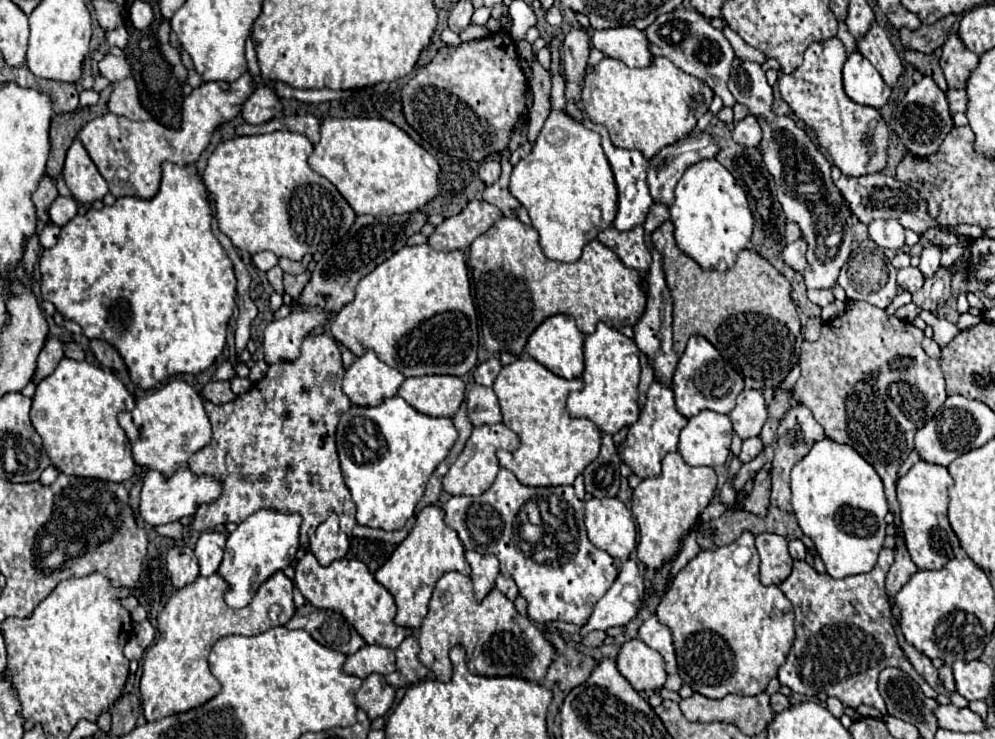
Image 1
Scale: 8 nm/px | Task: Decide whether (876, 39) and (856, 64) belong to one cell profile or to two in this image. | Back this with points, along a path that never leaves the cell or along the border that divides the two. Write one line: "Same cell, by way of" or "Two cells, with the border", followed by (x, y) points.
Two cells, with the border (857, 51), (877, 68), (886, 85), (892, 89)

